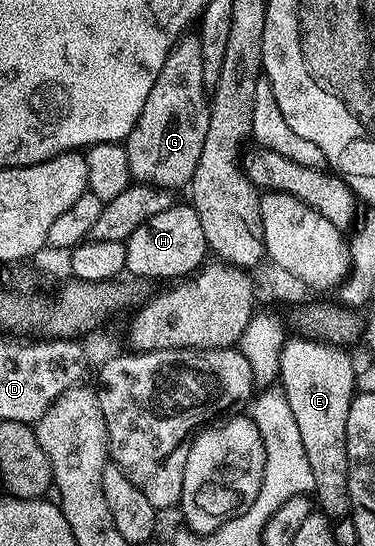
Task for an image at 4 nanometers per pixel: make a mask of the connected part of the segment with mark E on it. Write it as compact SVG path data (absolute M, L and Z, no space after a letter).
M290 336L281 347L281 375L279 387L284 391L287 403L291 403L291 412L295 414L295 424L303 438L303 448L311 462L311 475L315 475L313 493L319 504L320 512L331 519L338 519L350 512L349 508L349 460L347 459L347 415L355 396L355 386L359 376L353 370L353 361L340 345L332 345L324 339L312 336Z

